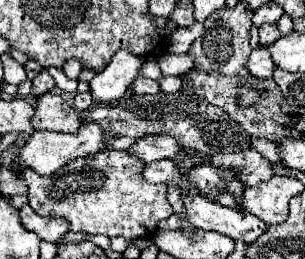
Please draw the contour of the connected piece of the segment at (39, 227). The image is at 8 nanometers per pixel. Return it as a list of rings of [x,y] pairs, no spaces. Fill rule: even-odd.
[[[25,204],[19,210],[19,218],[27,230],[35,232],[41,240],[47,240],[47,242],[57,242],[67,232],[67,226],[69,226],[65,220],[51,220],[51,218],[39,216],[37,212],[33,212],[29,204]]]

